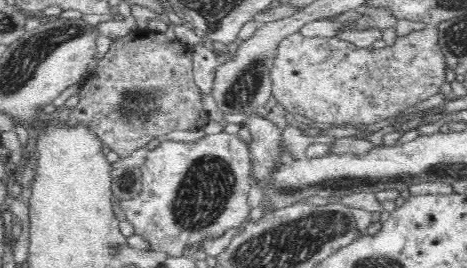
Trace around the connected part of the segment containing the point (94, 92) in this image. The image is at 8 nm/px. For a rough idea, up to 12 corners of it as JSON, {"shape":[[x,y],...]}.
{"shape":[[113,39],[71,118],[121,155],[207,116],[191,47]]}

